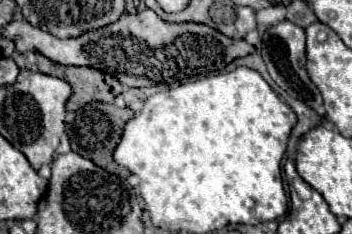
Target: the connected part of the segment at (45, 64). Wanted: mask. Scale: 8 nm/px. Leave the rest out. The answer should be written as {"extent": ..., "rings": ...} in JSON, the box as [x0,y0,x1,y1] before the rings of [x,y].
{"extent":[37,54,123,112],"rings":[[[37,54],[37,68],[43,74],[59,76],[67,80],[73,88],[71,98],[67,100],[67,110],[75,112],[81,106],[89,102],[113,102],[113,98],[123,92],[123,84],[97,68],[81,68],[81,66],[59,66],[45,58],[43,54]]]}

